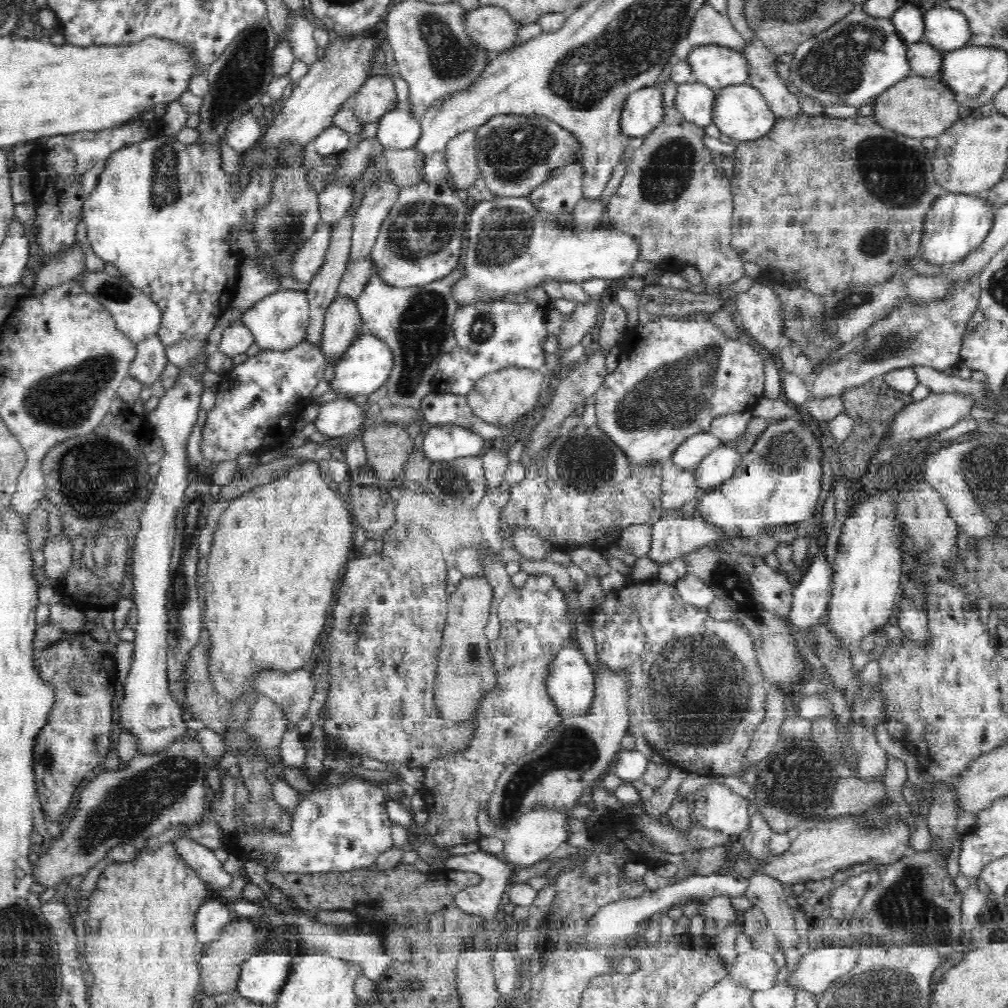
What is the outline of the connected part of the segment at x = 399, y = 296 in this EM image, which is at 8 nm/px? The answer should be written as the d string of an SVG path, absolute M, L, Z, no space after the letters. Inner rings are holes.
M374 272L356 300L362 331L382 339L394 357L394 366L385 385L386 396L396 406L420 407L421 400L435 391L433 378L439 360L456 348L452 327L459 306L446 286L450 286L448 278L424 286L392 287L379 280L377 272Z

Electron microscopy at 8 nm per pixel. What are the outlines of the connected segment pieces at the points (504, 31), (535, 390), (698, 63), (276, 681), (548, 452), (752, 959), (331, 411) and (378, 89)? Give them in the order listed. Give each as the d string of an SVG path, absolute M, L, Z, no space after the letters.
M479 6L464 14L464 27L472 42L491 53L504 53L514 48L521 23L499 6Z
M506 367L496 372L485 374L477 380L474 388L466 394L474 416L501 430L502 426L519 420L526 412L533 410L539 403L539 396L545 388L546 380L542 369L523 369L522 367Z
M706 44L693 47L686 61L692 68L694 80L715 91L746 83L749 77L747 58L742 52L725 46Z
M302 668L290 672L264 669L256 678L256 690L281 707L289 722L304 719L315 694L316 673Z
M579 423L568 431L560 432L553 440L553 443L544 451L544 454L525 470L524 479L510 489L510 498L507 499L505 507L501 512L501 526L503 532L505 532L505 537L510 541L512 541L513 534L516 533L514 527L521 527L532 529L537 535L549 541L554 546L554 549L558 551L572 552L577 546L590 547L593 550L602 551L616 544L624 528L633 524L653 524L663 515L665 510L660 504L662 479L662 465L659 462L646 464L646 466L640 466L640 468L631 468L627 464L627 460L625 460L622 452L619 452L618 448L615 448L614 441L609 440L606 433L602 432L602 429L598 428L597 425L592 425L587 428L585 425Z
M762 950L740 954L729 969L729 974L751 991L768 990L774 986L778 982L778 972L780 967L772 954Z
M342 397L320 405L319 413L314 426L318 432L327 437L342 437L352 430L365 427L363 415L358 404L353 400L344 400Z
M375 75L358 90L352 109L362 124L369 124L392 112L397 102L393 81L388 76Z

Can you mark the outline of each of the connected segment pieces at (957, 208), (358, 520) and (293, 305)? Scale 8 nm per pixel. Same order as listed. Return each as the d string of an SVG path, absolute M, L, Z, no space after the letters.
M944 191L934 202L926 214L922 242L919 244L919 255L926 264L946 266L948 263L962 260L970 251L977 249L988 236L994 226L996 209L991 206L983 195L967 195Z
M354 482L350 489L349 499L349 510L354 526L364 527L368 539L382 540L385 532L396 522L394 508L397 504L390 497L388 489Z
M277 290L246 309L241 318L242 324L254 335L256 345L264 350L290 350L306 340L309 324L309 302L304 291Z

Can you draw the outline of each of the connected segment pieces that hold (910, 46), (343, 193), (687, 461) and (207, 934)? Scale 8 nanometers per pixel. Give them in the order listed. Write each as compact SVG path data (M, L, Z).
M924 40L907 43L907 63L914 75L931 78L940 74L943 52L936 50Z
M331 183L318 195L321 221L333 224L342 220L354 204L353 190L350 184Z
M698 433L688 437L672 454L671 461L682 469L695 469L712 450L722 444L712 433Z
M207 899L195 916L195 931L198 942L208 945L218 938L222 928L230 922L230 908L221 899Z

